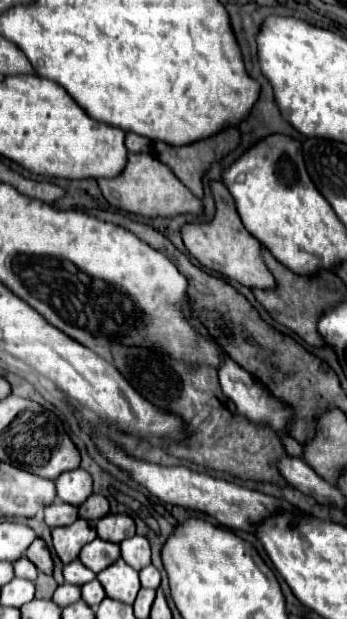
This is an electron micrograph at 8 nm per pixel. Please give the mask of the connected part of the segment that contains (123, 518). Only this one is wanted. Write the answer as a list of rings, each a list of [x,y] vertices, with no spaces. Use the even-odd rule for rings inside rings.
[[[110,513],[96,523],[96,529],[98,529],[100,539],[110,541],[110,543],[120,543],[134,535],[134,521],[132,517],[124,513],[118,513],[118,515]]]

